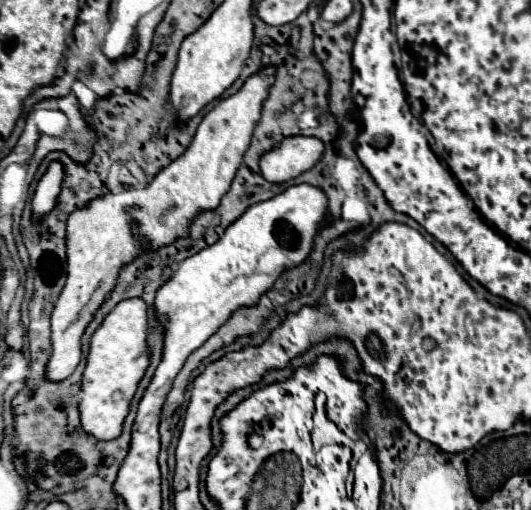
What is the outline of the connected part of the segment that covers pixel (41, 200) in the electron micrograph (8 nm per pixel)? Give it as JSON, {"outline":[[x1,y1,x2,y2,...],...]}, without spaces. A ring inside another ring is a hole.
{"outline":[[51,163,47,173,41,177,35,197,33,197,33,215,35,219,45,217,57,201,57,195,61,191,61,181,63,181,63,169,59,163]]}

